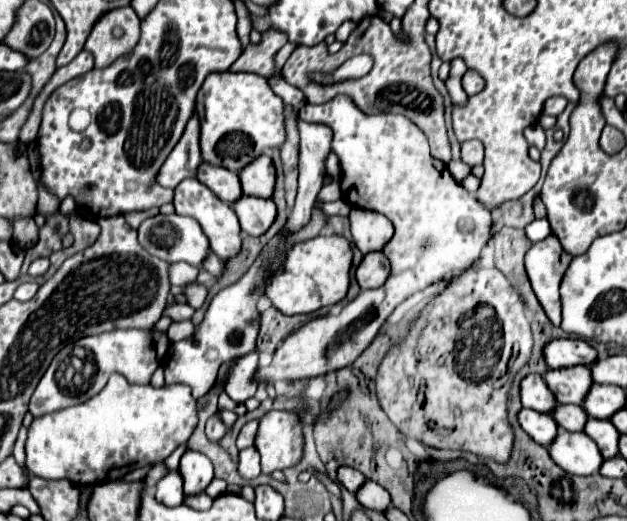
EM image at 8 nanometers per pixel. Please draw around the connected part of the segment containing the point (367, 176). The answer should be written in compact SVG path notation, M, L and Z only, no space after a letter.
M338 95L328 103L322 105L304 105L300 109L300 119L308 123L322 123L332 129L332 151L340 159L340 185L342 185L342 199L348 201L348 191L356 191L360 195L358 207L372 209L376 213L386 215L394 225L392 239L384 245L384 255L388 257L392 269L386 283L378 289L366 289L360 291L360 295L350 301L340 315L322 315L316 319L310 319L302 327L298 327L294 333L290 333L282 343L280 349L276 349L274 359L268 367L260 367L256 377L258 381L298 381L298 379L310 379L316 375L326 375L330 371L344 369L356 361L356 357L372 343L378 329L386 321L386 317L394 311L396 305L400 305L410 295L424 291L426 287L444 281L452 271L464 271L472 267L480 259L480 251L486 247L486 243L492 237L492 213L484 205L476 201L474 195L470 195L460 183L454 181L448 167L442 161L436 161L430 155L428 139L424 133L408 121L404 115L364 115L356 105L352 105L350 97Z

